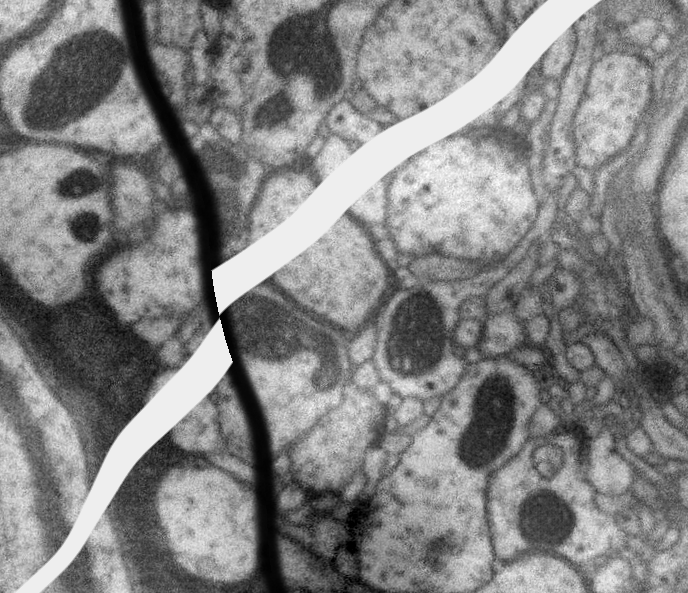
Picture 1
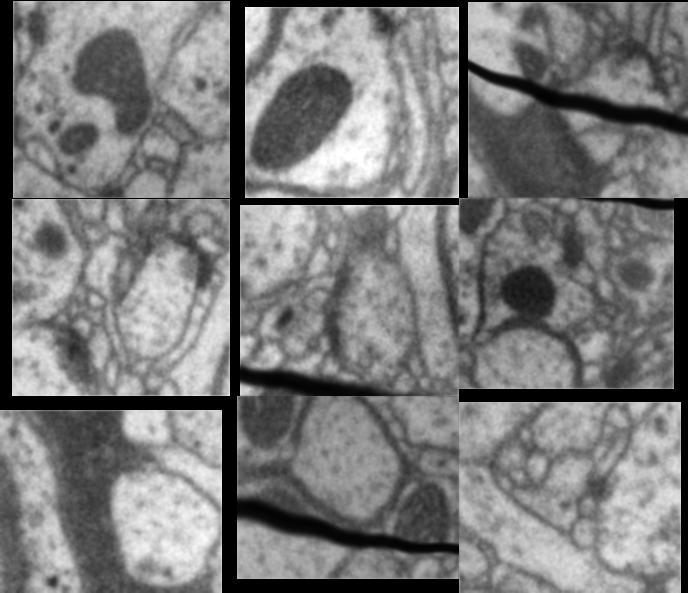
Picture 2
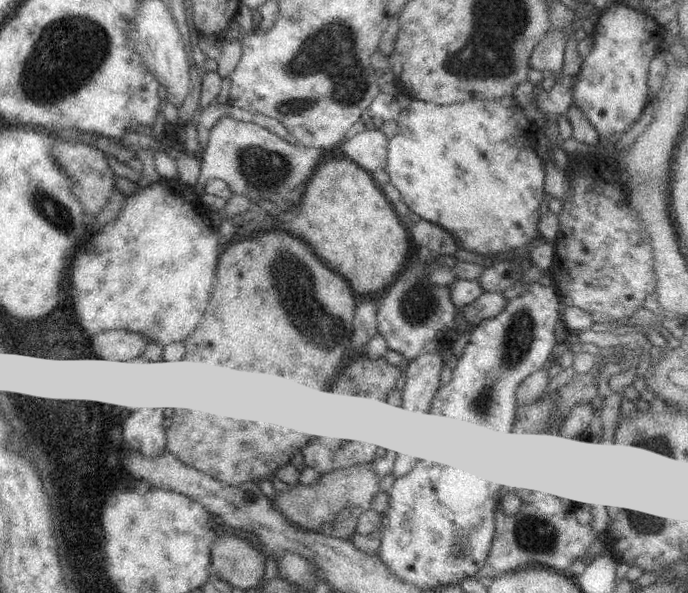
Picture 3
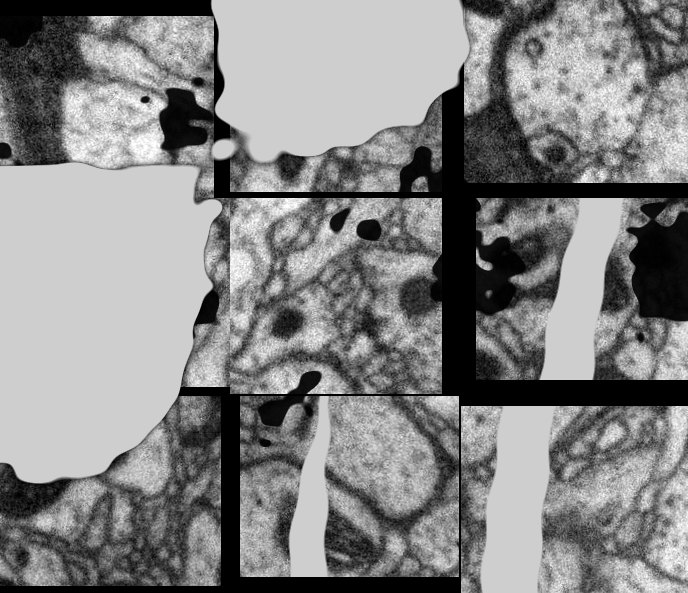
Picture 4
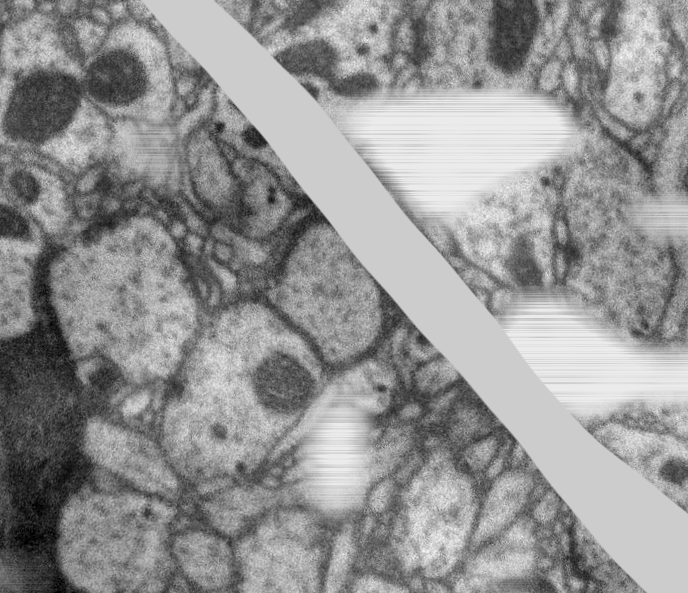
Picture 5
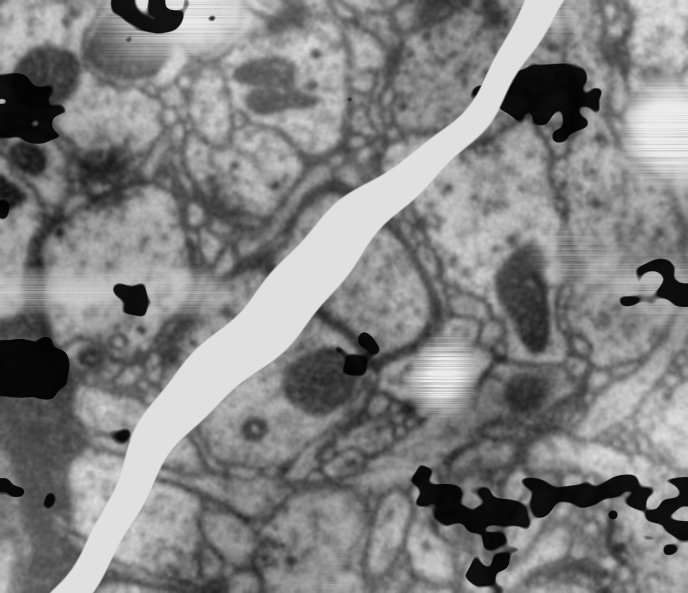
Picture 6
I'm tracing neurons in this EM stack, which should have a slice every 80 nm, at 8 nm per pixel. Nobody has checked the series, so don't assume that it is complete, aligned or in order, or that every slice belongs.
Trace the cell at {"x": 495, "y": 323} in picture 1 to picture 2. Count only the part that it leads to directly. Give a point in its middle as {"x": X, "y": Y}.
{"x": 270, "y": 356}

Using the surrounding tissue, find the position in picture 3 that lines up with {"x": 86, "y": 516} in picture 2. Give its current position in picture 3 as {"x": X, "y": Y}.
{"x": 88, "y": 541}

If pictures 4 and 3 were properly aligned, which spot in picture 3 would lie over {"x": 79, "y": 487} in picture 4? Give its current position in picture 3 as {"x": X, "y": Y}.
{"x": 109, "y": 70}

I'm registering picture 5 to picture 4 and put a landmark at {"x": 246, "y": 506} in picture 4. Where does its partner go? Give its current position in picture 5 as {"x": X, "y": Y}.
{"x": 228, "y": 344}

